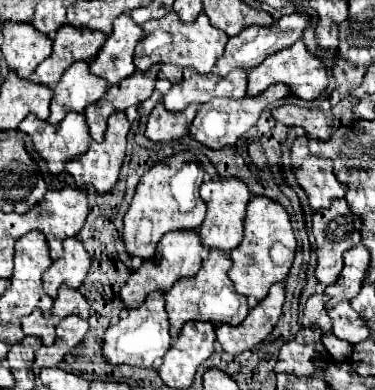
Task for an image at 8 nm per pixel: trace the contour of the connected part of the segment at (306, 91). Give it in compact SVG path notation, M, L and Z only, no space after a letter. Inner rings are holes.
M299 40L299 42L295 42L295 46L291 46L291 48L287 48L287 50L279 50L279 52L275 52L275 54L267 56L255 70L249 72L247 94L249 94L249 96L257 96L257 94L261 94L263 90L267 90L269 86L277 84L277 82L287 84L293 94L297 94L297 96L301 96L301 98L305 98L305 100L315 100L315 98L319 98L319 96L327 90L327 86L329 86L329 70L325 68L323 58L317 56L317 54L313 54L313 52L309 52L307 46L305 46L305 42Z

